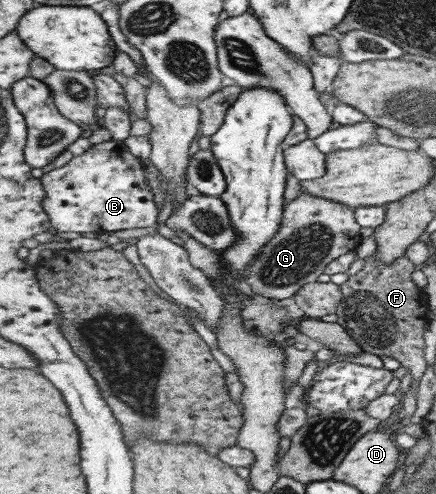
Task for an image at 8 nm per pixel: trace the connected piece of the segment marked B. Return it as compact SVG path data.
M121 140L91 145L84 154L48 171L40 180L47 195L43 207L50 215L52 227L59 231L79 234L141 229L149 227L158 213L155 193L145 179L143 161Z

